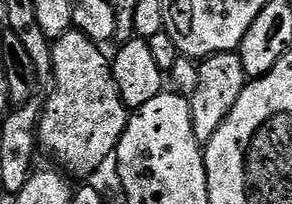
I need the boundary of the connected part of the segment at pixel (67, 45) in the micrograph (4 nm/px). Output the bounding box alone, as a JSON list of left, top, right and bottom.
[37,29,131,175]

